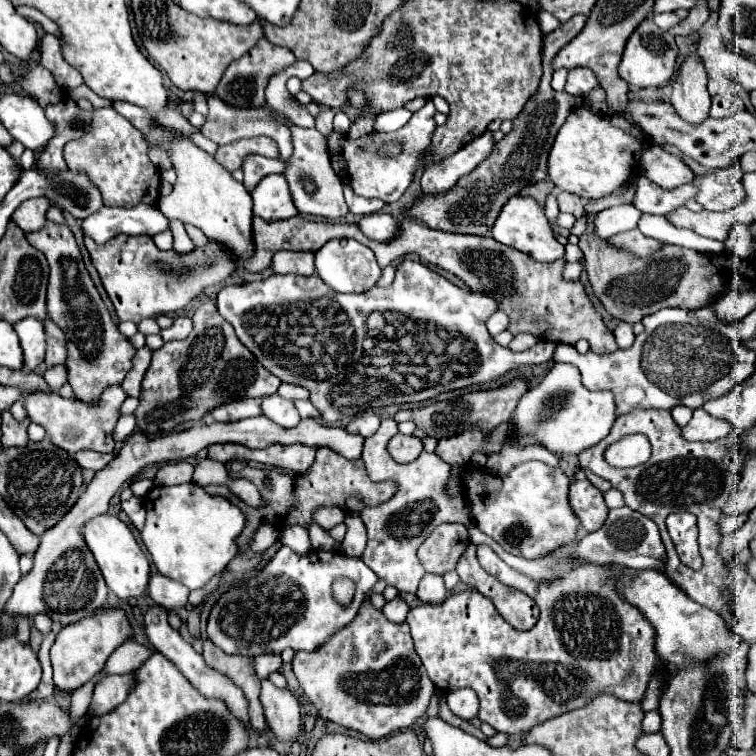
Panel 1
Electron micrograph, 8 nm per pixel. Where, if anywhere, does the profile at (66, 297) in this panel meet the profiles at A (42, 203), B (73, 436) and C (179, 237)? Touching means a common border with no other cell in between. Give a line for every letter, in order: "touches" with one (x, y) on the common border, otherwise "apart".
A: touches (38, 228)
B: touches (97, 397)
C: apart

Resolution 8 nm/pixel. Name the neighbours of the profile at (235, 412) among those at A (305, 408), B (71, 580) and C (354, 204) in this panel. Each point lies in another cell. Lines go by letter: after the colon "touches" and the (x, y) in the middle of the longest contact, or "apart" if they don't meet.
A: apart
B: touches (239, 419)
C: apart

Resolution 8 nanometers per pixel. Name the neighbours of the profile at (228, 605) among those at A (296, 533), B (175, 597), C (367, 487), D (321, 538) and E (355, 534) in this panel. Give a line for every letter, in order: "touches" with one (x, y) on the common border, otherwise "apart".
A: touches (296, 552)
B: apart
C: touches (233, 585)
D: touches (326, 550)
E: touches (350, 555)

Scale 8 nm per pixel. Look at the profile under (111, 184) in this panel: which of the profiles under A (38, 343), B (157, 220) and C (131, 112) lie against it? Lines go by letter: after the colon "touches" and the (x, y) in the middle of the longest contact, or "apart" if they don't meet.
A: apart
B: touches (131, 207)
C: touches (127, 119)

